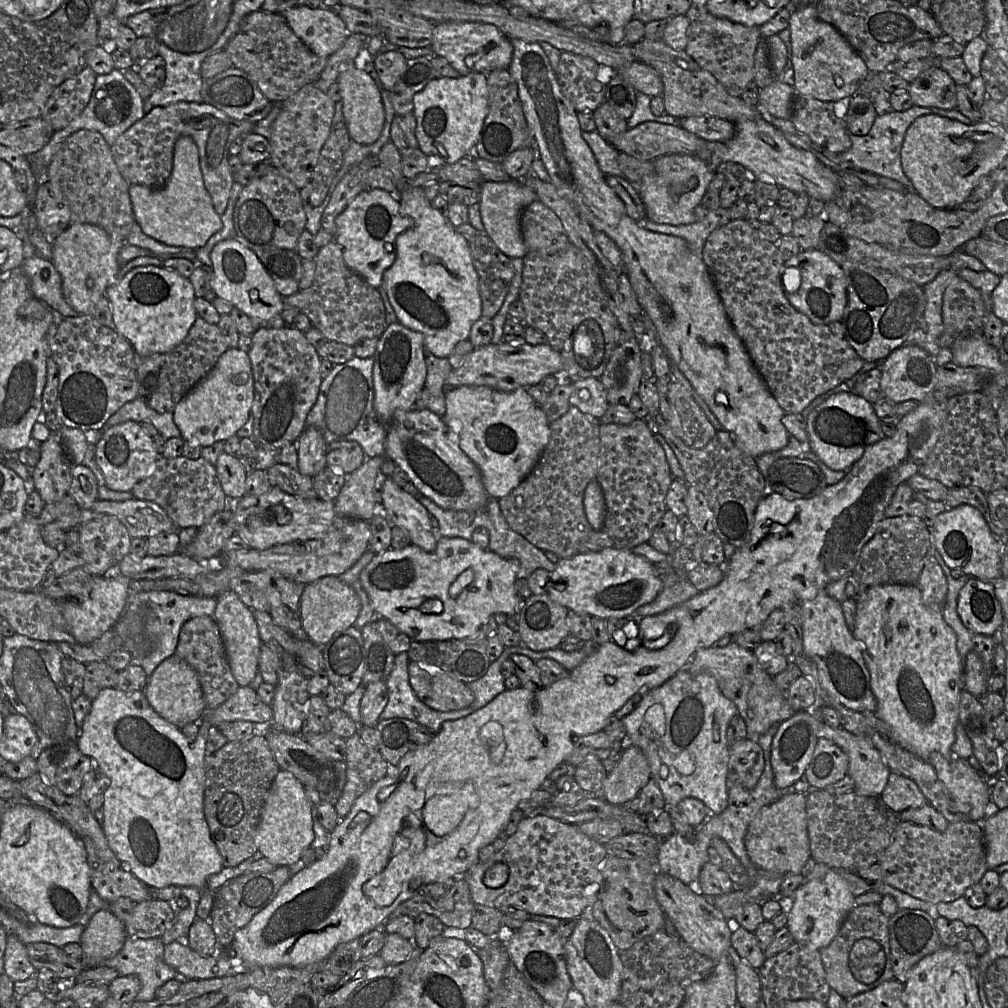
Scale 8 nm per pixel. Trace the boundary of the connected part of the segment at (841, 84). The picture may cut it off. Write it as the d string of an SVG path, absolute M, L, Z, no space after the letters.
M812 6L793 9L789 18L791 63L794 71L794 89L799 95L812 97L821 101L842 104L858 92L860 84L871 74L861 56L847 39L831 24L821 20Z

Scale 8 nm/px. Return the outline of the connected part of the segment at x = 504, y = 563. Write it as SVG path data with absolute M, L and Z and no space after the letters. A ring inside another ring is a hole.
M439 536L437 547L433 552L427 552L411 544L401 550L389 549L377 554L362 570L360 581L371 600L377 618L390 621L412 641L445 641L472 637L492 615L505 613L510 616L520 611L516 606L515 590L519 569L520 563L517 559L502 558L489 549L482 549L470 540ZM466 569L474 571L474 580L459 596L452 598L449 595L450 586ZM429 599L439 599L443 603L441 614L425 614L418 609Z

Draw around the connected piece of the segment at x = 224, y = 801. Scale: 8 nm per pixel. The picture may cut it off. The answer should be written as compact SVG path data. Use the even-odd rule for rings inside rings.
M256 733L239 741L228 741L220 749L206 754L204 815L224 867L235 867L258 851L256 830L266 795L279 770L265 737Z

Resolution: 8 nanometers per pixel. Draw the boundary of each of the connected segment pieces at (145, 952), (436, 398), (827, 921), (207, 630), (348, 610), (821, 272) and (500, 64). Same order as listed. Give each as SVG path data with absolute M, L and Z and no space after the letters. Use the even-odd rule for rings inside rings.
M127 936L121 950L101 966L115 969L119 976L136 975L141 981L138 1001L155 999L158 988L177 978L177 972L164 961L165 944L160 937L140 939Z
M424 350L427 367L425 387L429 392L428 409L444 418L446 413L446 380L453 371L448 358L439 358L429 350Z
M835 871L819 879L804 880L791 899L782 899L785 900L783 911L787 913L787 928L794 941L817 950L828 946L853 909L854 898L849 883Z
M201 616L186 621L180 630L175 653L198 674L207 709L214 709L231 697L239 685L234 679L219 627L214 616Z
M326 576L305 585L299 616L307 639L323 647L336 633L353 626L360 611L361 601L354 589L338 576Z
M819 249L801 250L785 260L781 276L788 301L814 324L840 321L848 303L847 278L839 263Z
M481 22L435 23L430 48L433 55L447 59L461 75L488 74L496 69L507 69L513 57L513 45L510 38L498 27Z

